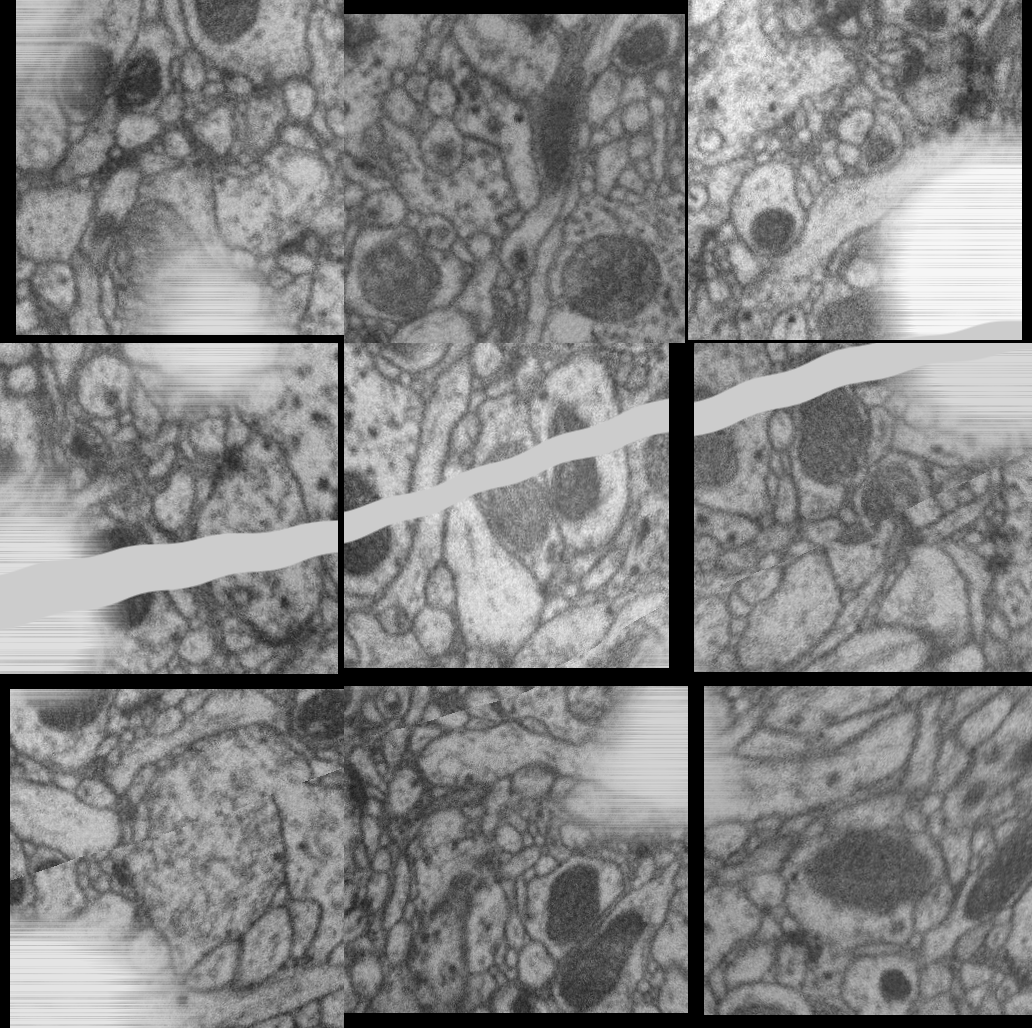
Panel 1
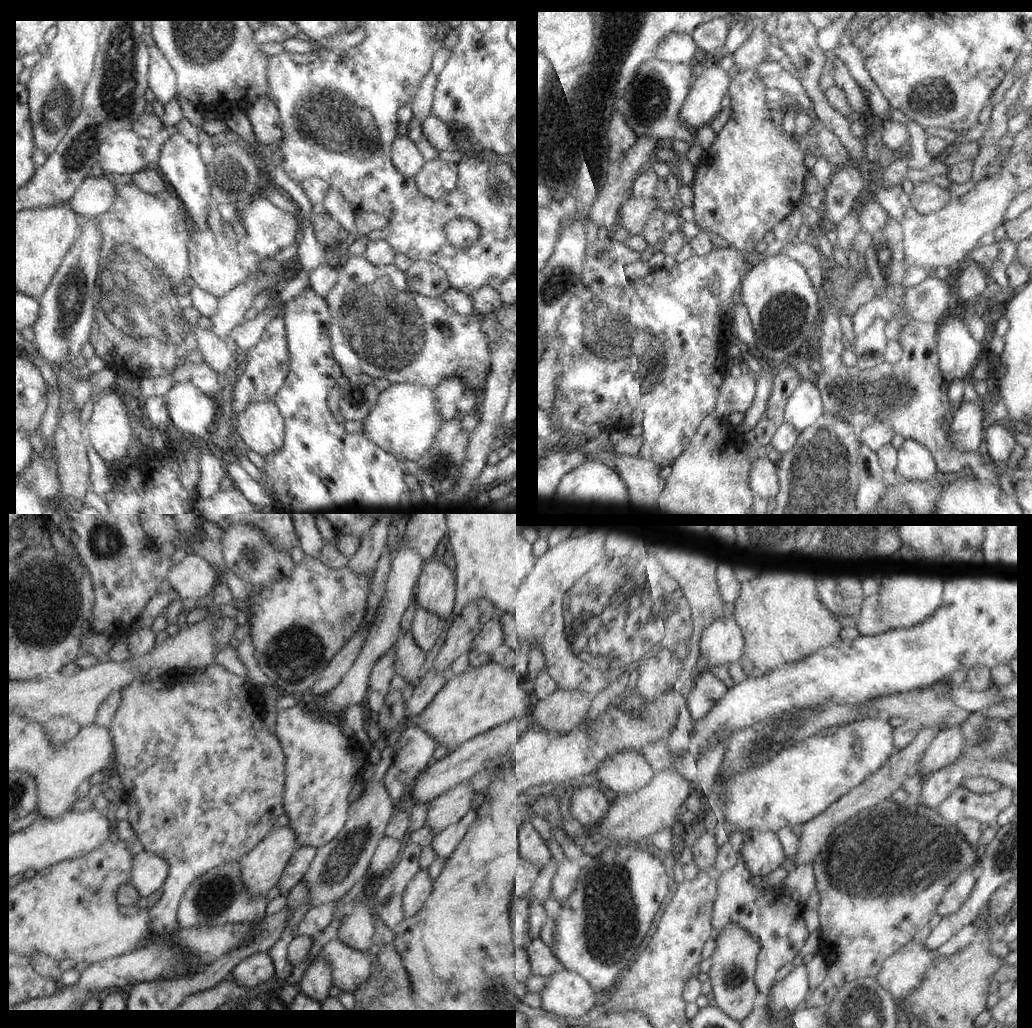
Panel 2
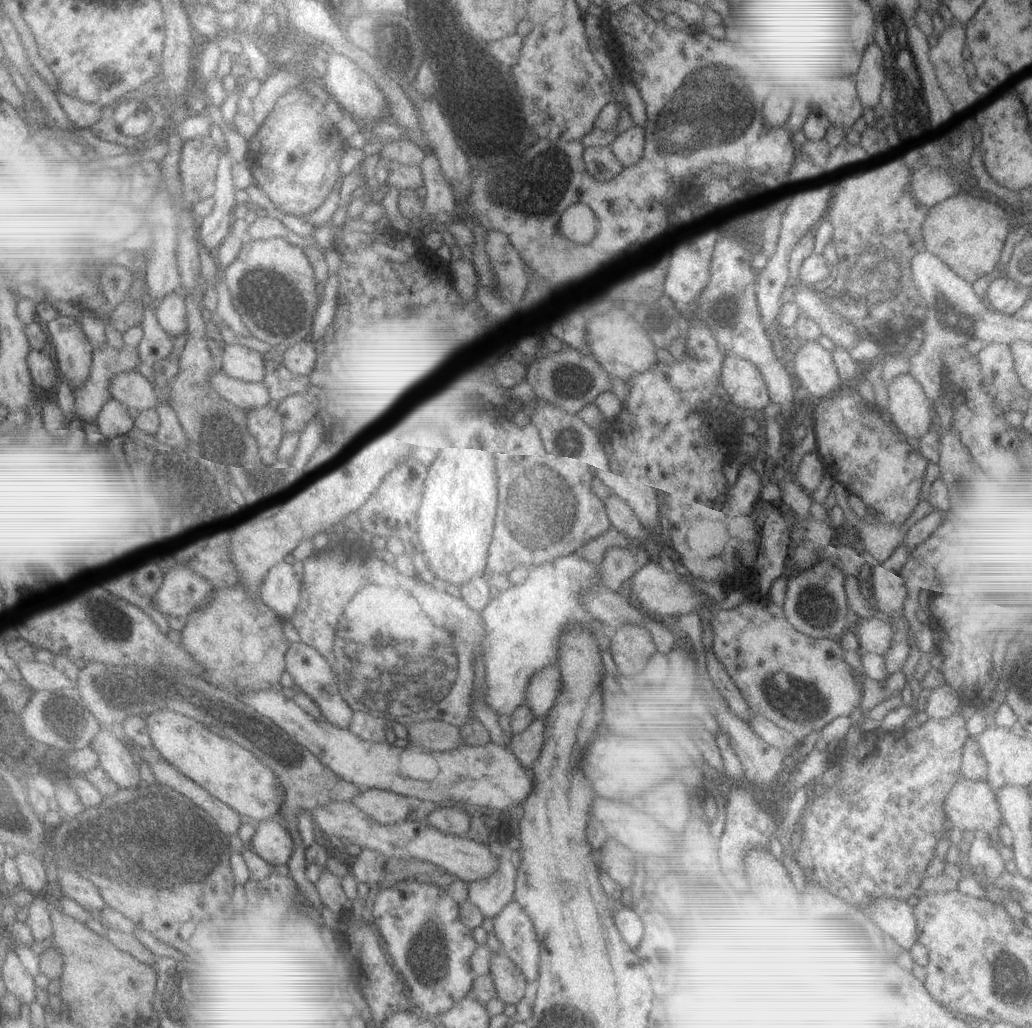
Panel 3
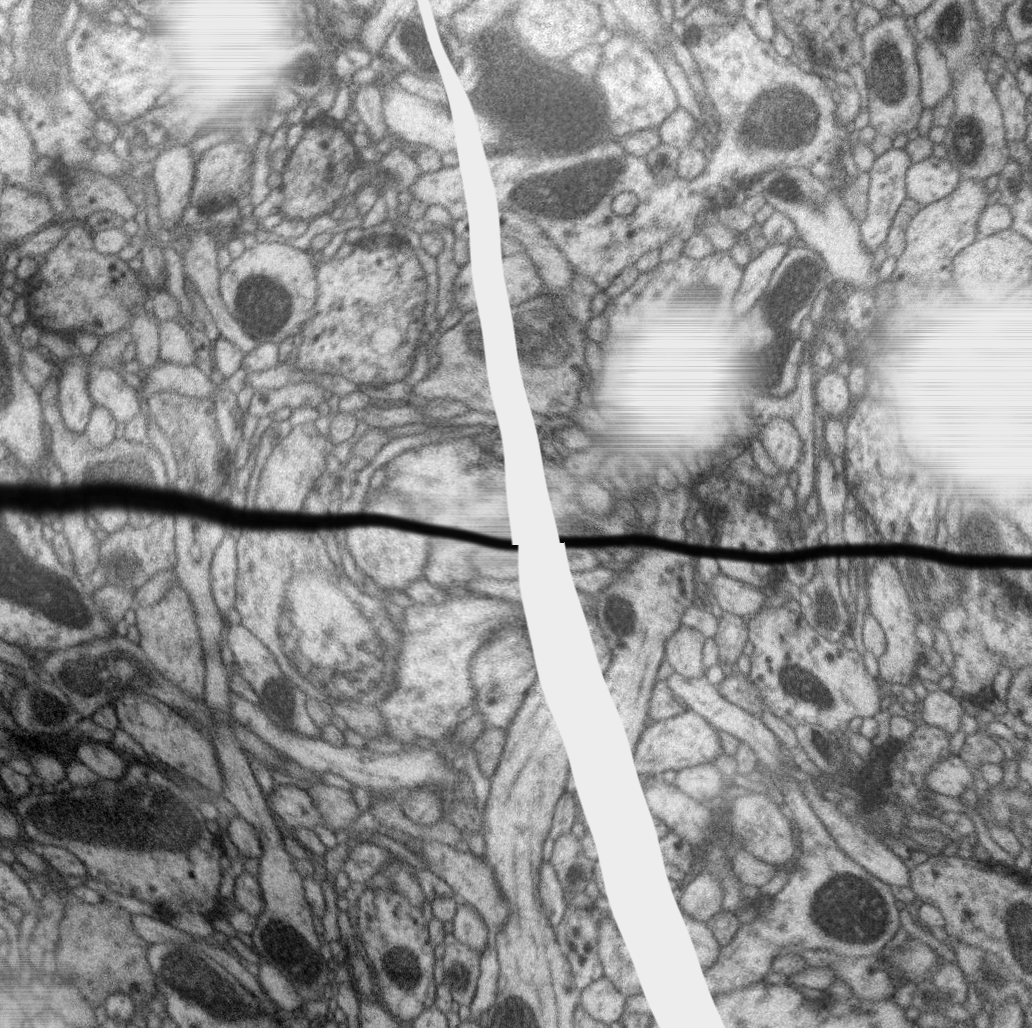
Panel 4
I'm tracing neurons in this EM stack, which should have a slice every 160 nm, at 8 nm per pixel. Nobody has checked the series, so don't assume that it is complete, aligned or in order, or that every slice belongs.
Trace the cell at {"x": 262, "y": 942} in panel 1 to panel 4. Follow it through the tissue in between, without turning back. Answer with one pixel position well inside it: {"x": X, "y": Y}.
{"x": 763, "y": 829}

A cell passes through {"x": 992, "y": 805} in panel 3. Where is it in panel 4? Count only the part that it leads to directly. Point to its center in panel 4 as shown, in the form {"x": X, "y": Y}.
{"x": 948, "y": 779}

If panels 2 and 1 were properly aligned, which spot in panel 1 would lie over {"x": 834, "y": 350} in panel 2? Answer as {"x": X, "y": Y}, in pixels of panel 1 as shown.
{"x": 822, "y": 274}

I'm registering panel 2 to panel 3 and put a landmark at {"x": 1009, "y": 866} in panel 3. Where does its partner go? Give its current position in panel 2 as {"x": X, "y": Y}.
{"x": 55, "y": 812}

